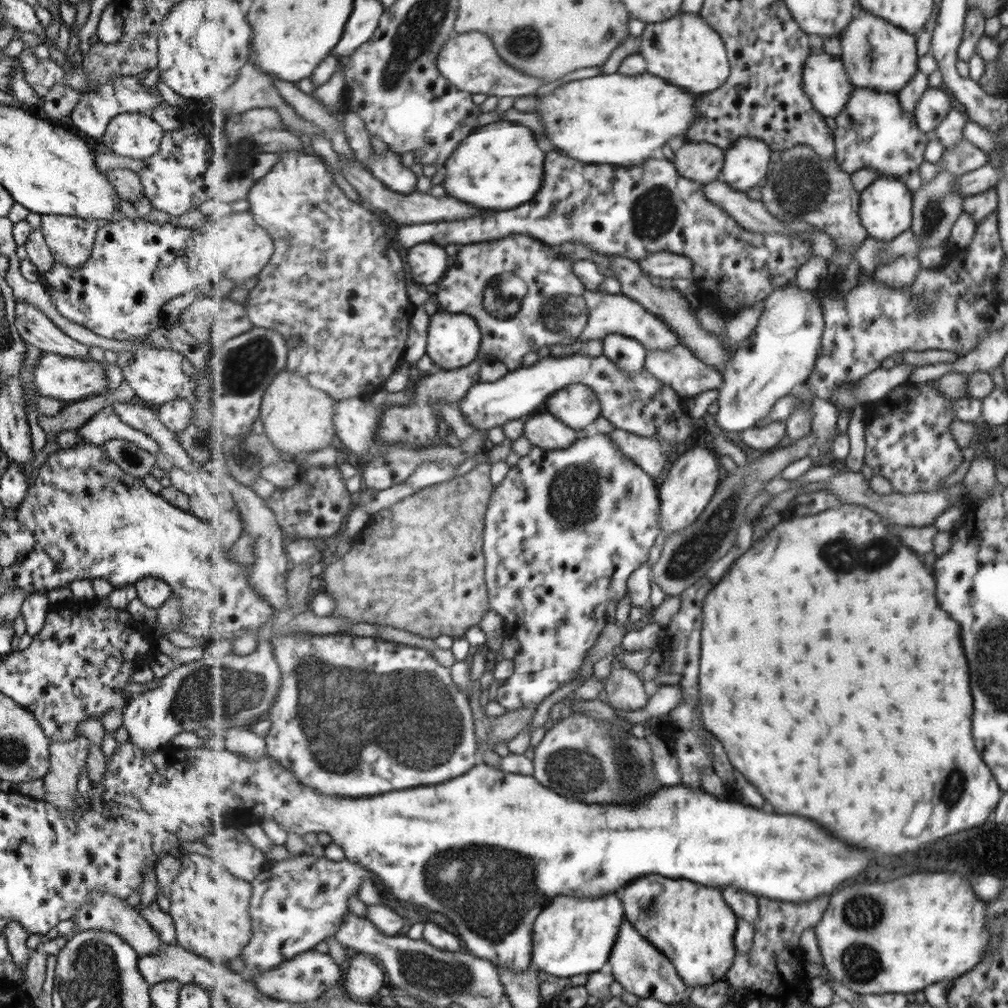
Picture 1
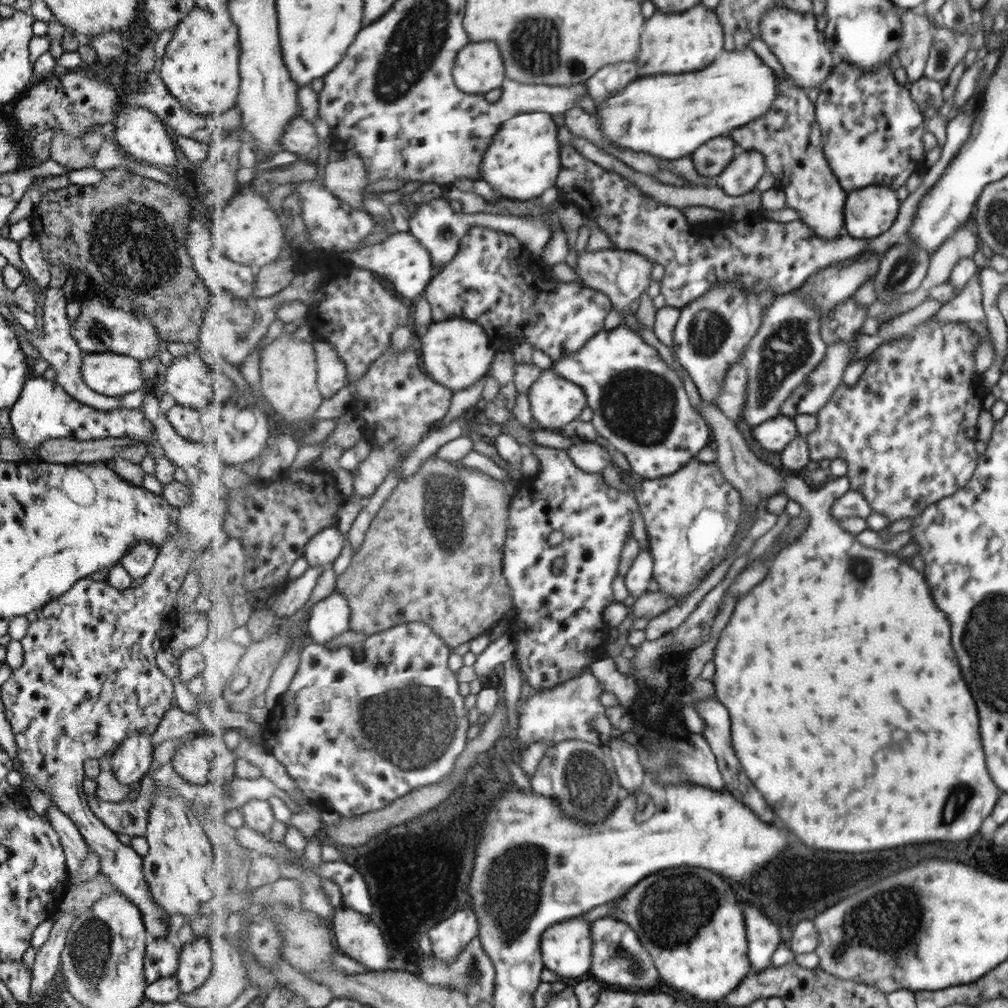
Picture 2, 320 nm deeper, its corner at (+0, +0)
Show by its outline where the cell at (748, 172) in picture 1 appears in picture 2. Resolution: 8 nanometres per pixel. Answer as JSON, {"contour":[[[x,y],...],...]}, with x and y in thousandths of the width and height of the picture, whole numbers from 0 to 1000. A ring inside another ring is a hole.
{"contour":[[[734,149],[722,167],[707,179],[723,194],[737,194],[751,188],[761,171],[760,155],[756,151]]]}

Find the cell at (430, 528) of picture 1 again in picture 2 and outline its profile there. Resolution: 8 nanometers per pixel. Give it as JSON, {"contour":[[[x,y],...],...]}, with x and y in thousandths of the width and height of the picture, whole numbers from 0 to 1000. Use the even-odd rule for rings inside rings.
{"contour":[[[432,452],[420,457],[416,466],[397,477],[390,490],[381,498],[376,510],[365,524],[359,543],[351,549],[344,564],[335,571],[333,585],[342,591],[348,603],[347,623],[352,627],[359,627],[367,632],[372,628],[377,628],[402,618],[421,617],[429,621],[429,624],[435,630],[438,630],[449,645],[455,639],[461,639],[461,637],[465,637],[465,635],[469,635],[475,630],[481,630],[483,625],[487,626],[492,617],[501,613],[511,602],[508,581],[500,570],[500,546],[504,536],[505,513],[509,493],[510,487],[506,483],[480,467],[461,464],[461,462],[455,460],[455,457],[436,456],[436,453]]]}

